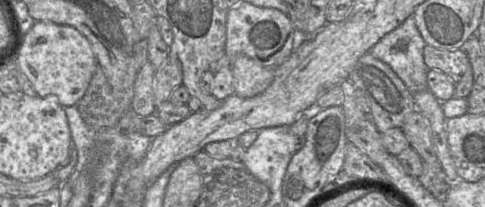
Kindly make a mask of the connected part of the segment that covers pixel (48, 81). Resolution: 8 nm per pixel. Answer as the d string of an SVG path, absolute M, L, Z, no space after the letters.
M36 21L24 35L16 58L20 71L39 97L54 96L62 107L77 106L85 95L96 68L89 41L77 29L50 21Z

